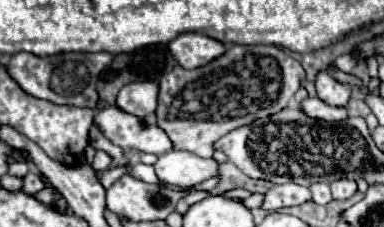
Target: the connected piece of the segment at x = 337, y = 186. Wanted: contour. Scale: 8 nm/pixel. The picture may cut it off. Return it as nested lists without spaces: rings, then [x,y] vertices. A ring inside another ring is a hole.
[[[338,179],[330,187],[332,187],[332,197],[340,199],[340,201],[350,199],[356,193],[356,183],[350,179]]]

